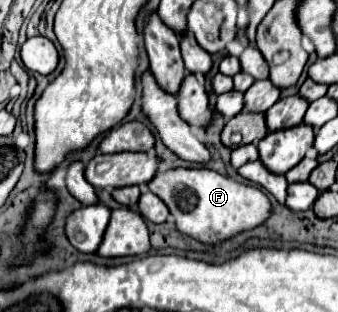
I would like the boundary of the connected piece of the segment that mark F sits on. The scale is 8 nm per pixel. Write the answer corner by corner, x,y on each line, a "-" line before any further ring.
207,167
199,169
171,169
157,173
147,185
171,211
177,229
205,245
223,243
241,231
251,231
271,217
271,201
267,195
251,185
243,185
231,177
219,175

